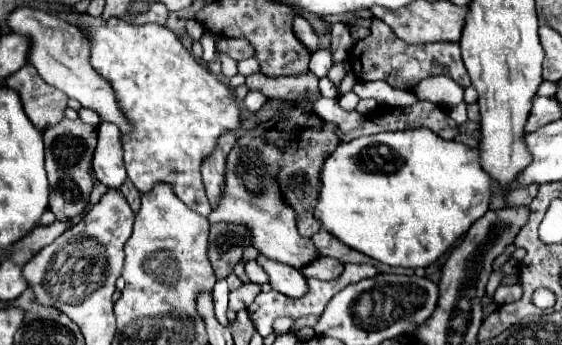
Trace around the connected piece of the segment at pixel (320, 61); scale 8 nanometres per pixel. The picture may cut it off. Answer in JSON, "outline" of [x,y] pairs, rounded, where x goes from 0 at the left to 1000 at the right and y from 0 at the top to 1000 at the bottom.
{"outline":[[[559,148],[555,171],[552,171],[552,206],[562,223],[577,223],[580,206],[591,194],[591,165],[587,148]]]}

